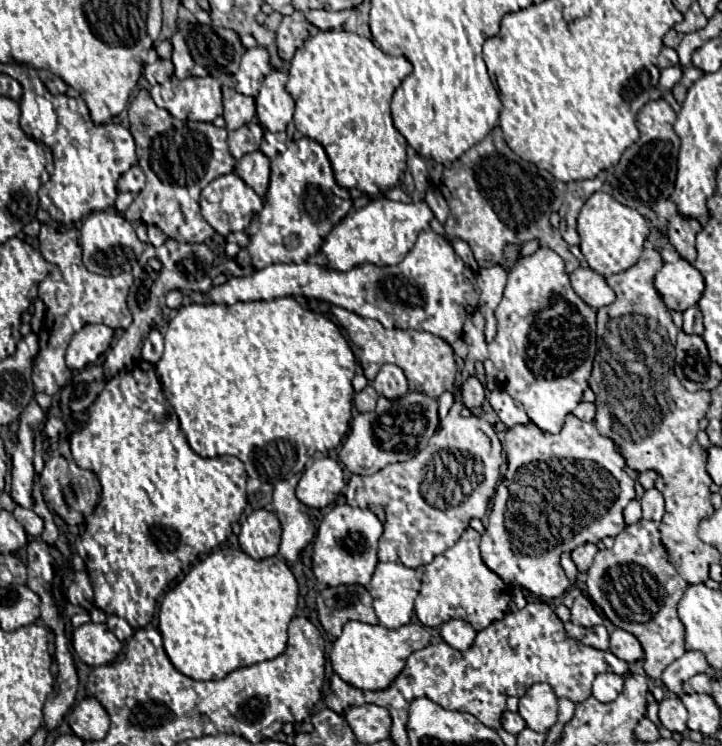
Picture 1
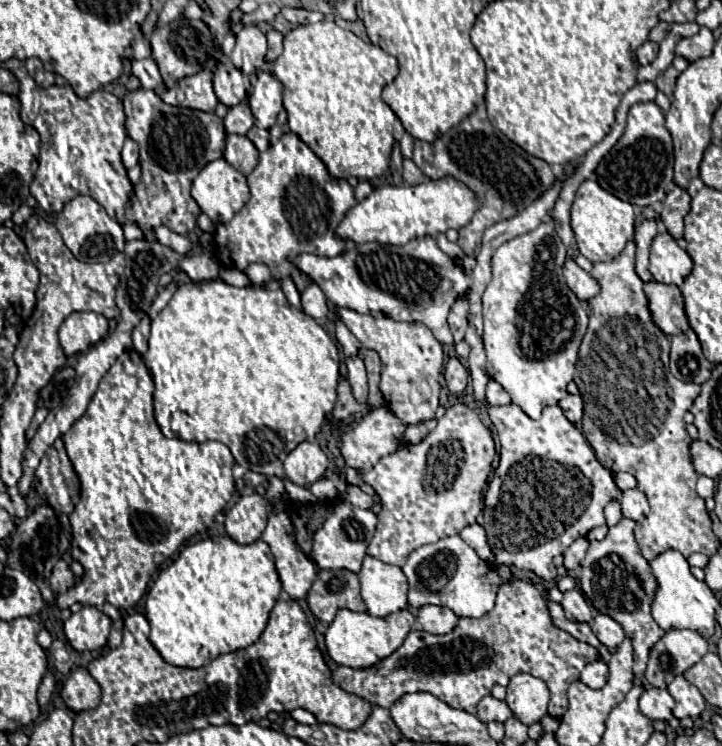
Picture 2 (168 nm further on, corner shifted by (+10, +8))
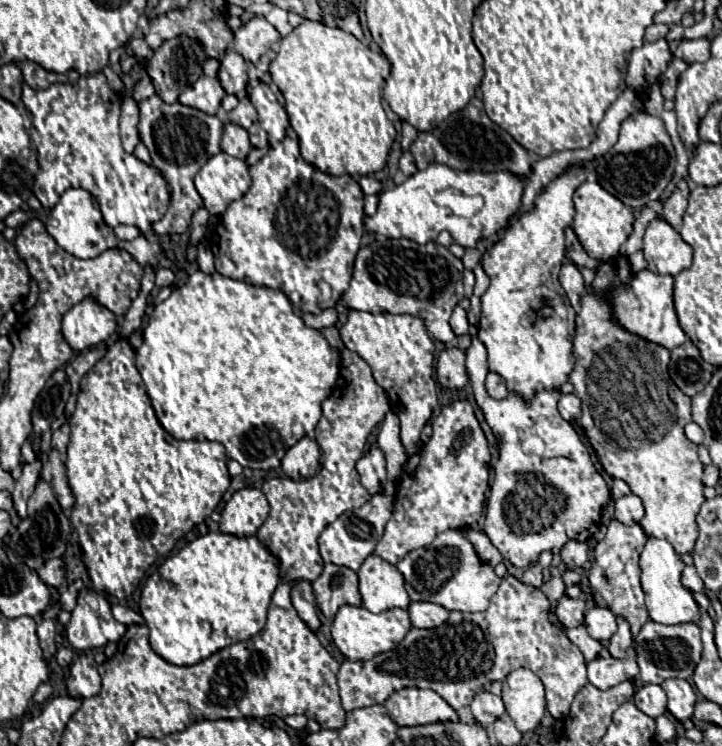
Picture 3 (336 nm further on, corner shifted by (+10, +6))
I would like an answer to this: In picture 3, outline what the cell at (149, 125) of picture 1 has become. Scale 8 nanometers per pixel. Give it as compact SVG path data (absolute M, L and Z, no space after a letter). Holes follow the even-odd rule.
M151 95L149 99L141 101L139 111L141 111L139 135L151 153L151 159L153 159L151 165L155 165L161 171L161 175L167 179L171 187L171 207L165 213L163 221L153 225L155 232L151 229L150 233L154 235L185 233L191 225L193 211L197 211L203 205L203 199L193 185L193 177L209 157L221 151L219 141L221 141L223 123L215 115L207 115L199 109L193 109L181 103L169 105L157 95Z

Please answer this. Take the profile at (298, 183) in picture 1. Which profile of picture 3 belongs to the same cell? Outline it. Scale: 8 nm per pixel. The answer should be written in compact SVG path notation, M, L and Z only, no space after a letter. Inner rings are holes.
M295 137L291 139L283 139L277 149L271 147L265 155L265 159L259 159L253 167L249 167L251 171L251 187L249 191L233 201L227 211L221 215L221 225L225 229L225 241L223 241L223 247L221 247L221 275L225 277L231 277L231 279L239 279L239 281L245 281L245 283L251 283L251 285L265 285L265 287L273 287L273 289L281 289L287 299L291 301L291 305L301 311L301 313L315 313L319 315L323 309L327 307L335 307L335 303L341 299L343 291L349 287L349 281L351 281L351 273L353 273L353 261L355 261L355 255L361 247L361 237L365 233L365 227L363 227L363 191L359 187L359 183L351 177L351 175L341 175L341 177L333 177L333 175L327 175L327 173L321 173L317 167L309 165L303 161L301 153L299 153L299 143ZM325 281L327 285L331 285L331 299L319 299L321 297L321 289L319 289L319 283Z

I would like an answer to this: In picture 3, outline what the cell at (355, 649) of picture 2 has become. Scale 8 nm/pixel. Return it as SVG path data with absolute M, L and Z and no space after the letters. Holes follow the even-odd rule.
M343 605L335 619L333 619L333 627L331 627L331 635L333 641L337 645L337 649L351 661L365 661L371 659L377 653L383 651L391 651L395 649L403 637L407 635L407 631L411 629L411 621L409 621L409 613L405 609L389 609L383 613L371 613L365 607L353 607L353 605Z

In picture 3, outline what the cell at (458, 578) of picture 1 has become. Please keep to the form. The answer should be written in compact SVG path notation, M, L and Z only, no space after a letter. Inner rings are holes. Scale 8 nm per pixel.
M461 529L445 531L437 535L431 545L409 551L395 567L405 577L405 589L411 601L431 601L449 611L485 611L489 607L489 599L495 595L501 583L493 567L477 557L473 545Z

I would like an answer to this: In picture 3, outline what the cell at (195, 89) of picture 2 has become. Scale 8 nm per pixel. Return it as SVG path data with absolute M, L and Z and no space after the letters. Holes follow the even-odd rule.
M199 77L197 83L193 83L191 87L187 87L179 101L187 107L195 107L207 115L215 115L219 105L221 105L221 99L223 99L225 91L219 83L219 79L209 79L209 77Z

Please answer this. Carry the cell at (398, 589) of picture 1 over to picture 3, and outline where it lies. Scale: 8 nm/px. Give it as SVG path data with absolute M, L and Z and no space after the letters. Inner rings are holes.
M369 555L357 575L365 609L371 613L381 613L395 607L407 609L411 599L405 591L403 575L395 569L395 565L387 563L379 555Z

